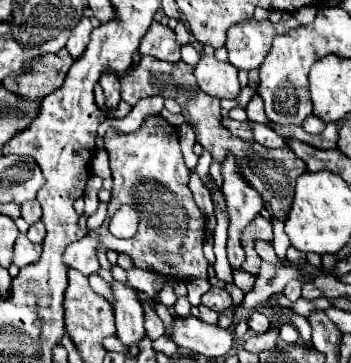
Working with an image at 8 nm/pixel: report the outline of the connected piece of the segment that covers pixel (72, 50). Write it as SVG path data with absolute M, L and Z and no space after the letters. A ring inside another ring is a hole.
M83 17L79 21L79 25L71 31L71 37L69 37L65 49L69 51L69 55L73 59L79 59L85 53L89 41L91 41L91 31L93 31L93 25L91 25L91 21L87 17Z

